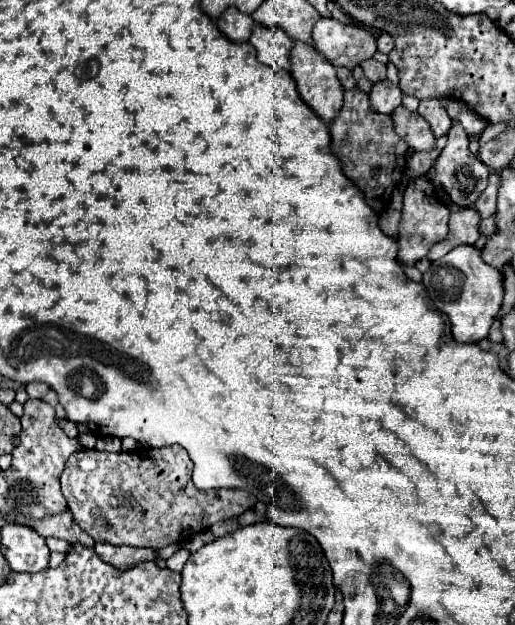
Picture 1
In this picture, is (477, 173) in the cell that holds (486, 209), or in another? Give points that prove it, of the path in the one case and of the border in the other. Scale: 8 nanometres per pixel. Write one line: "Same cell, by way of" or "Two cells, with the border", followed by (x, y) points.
Two cells, with the border (474, 206), (474, 203), (476, 203), (476, 201), (480, 198), (480, 195), (482, 195), (486, 187)

